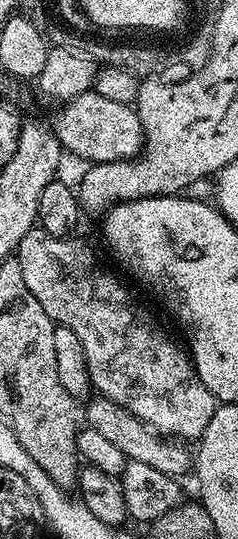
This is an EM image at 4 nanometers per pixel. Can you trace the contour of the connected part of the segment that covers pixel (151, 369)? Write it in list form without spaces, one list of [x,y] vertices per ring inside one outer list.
[[[35,229],[20,241],[16,252],[20,273],[24,273],[24,285],[40,301],[44,313],[55,324],[72,329],[84,345],[84,357],[88,361],[91,386],[99,396],[114,401],[137,417],[141,423],[154,428],[159,435],[173,437],[179,441],[201,439],[216,406],[214,394],[200,381],[194,368],[194,360],[182,351],[150,320],[146,311],[134,304],[130,291],[110,271],[98,264],[98,259],[78,240],[78,237],[57,239],[46,231]]]

